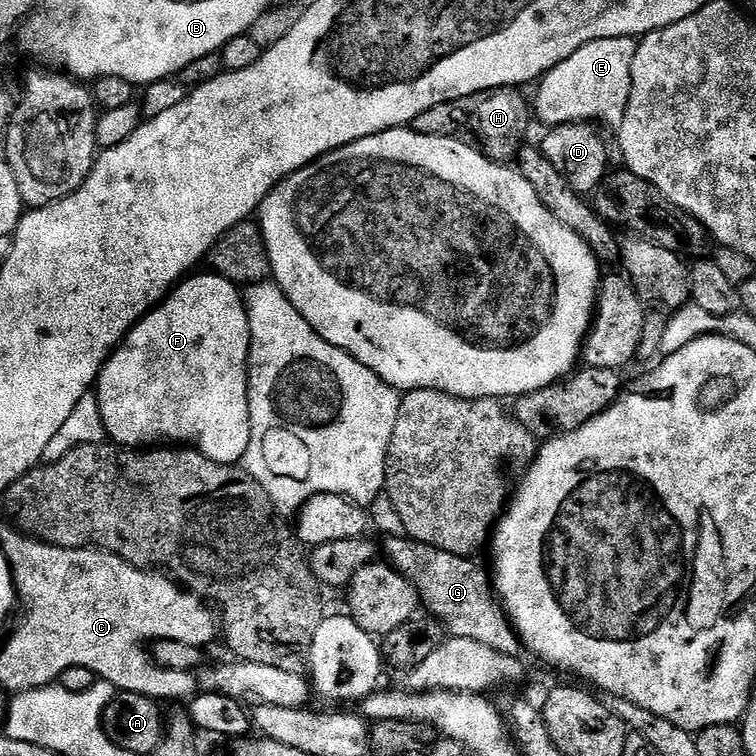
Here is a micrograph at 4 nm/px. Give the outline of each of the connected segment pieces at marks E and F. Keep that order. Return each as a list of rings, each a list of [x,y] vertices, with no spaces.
[[[623,36],[586,42],[582,50],[574,50],[566,62],[558,62],[558,66],[540,77],[535,85],[535,119],[537,116],[544,126],[596,122],[592,120],[619,126],[630,98],[630,78],[636,46],[637,41],[633,37]]]
[[[196,275],[181,280],[128,329],[115,351],[103,361],[94,383],[94,395],[111,443],[137,450],[177,444],[201,452],[219,464],[239,465],[250,442],[250,416],[248,387],[232,357],[232,304],[219,275]]]

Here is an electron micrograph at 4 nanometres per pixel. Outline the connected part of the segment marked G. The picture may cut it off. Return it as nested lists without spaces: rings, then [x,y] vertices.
[[[399,534],[400,536],[392,536],[384,544],[384,552],[386,555],[387,563],[391,564],[395,568],[398,574],[402,574],[402,578],[406,578],[411,582],[412,585],[416,587],[416,595],[418,597],[419,603],[422,605],[429,617],[433,620],[439,620],[441,624],[444,625],[445,633],[451,634],[455,638],[470,638],[474,642],[482,642],[486,646],[490,646],[495,652],[501,652],[504,656],[512,658],[517,654],[516,651],[521,651],[522,645],[519,636],[516,634],[516,629],[512,627],[507,616],[504,615],[503,607],[498,603],[497,597],[494,595],[494,584],[490,579],[489,573],[486,571],[484,573],[484,568],[480,564],[475,564],[477,561],[475,559],[469,558],[467,556],[459,556],[458,554],[450,554],[446,550],[438,550],[438,546],[426,546],[422,542],[417,540],[409,540],[407,535]]]

